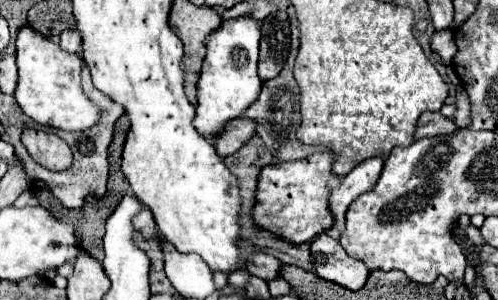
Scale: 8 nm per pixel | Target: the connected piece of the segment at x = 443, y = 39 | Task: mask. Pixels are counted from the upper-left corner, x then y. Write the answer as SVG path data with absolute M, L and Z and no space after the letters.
M439 31L431 37L431 49L437 51L443 59L445 65L451 65L453 57L455 57L455 41L453 41L453 33L451 31Z

